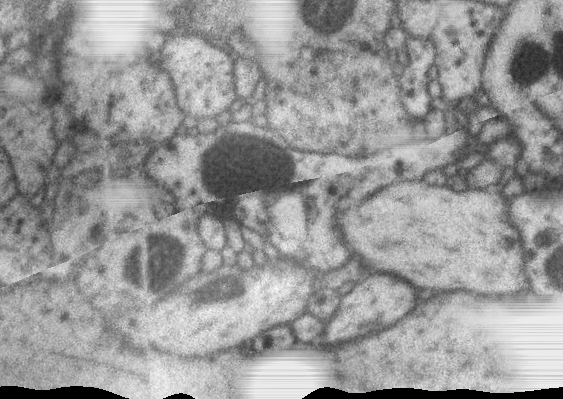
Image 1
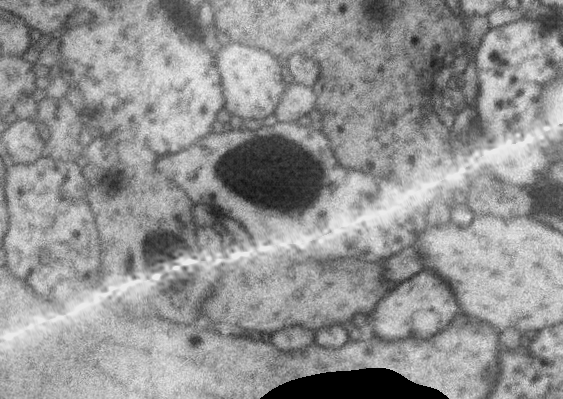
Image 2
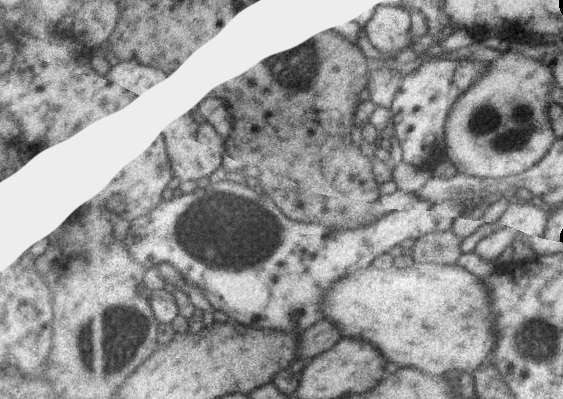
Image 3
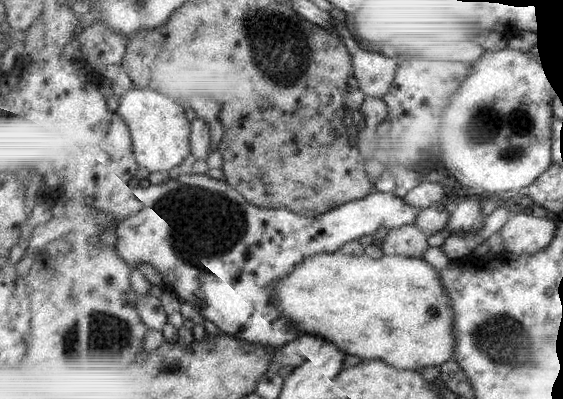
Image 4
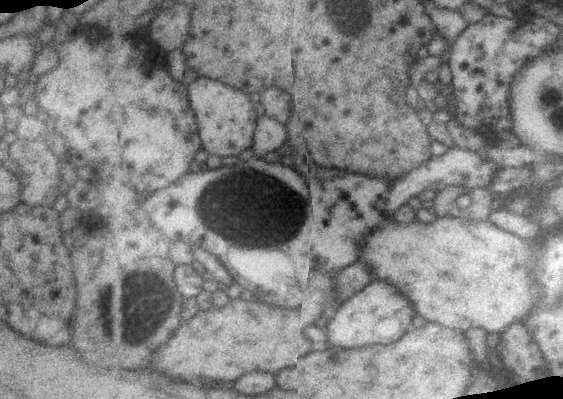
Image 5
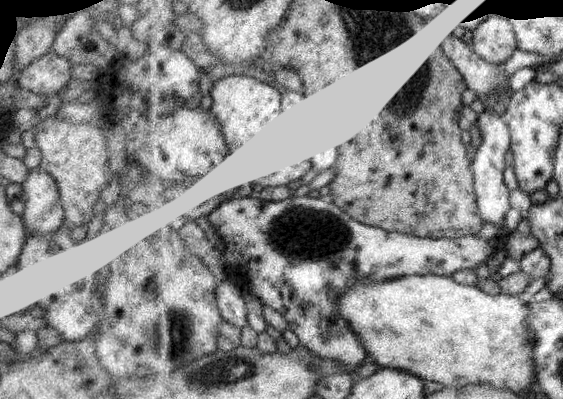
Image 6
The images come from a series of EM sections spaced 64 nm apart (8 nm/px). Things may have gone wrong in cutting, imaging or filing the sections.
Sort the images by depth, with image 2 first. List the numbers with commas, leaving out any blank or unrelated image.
2, 5, 3, 4, 1, 6

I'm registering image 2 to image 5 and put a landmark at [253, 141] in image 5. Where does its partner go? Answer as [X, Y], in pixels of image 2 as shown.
[278, 104]

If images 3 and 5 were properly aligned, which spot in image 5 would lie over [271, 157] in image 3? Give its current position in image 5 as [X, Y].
[327, 110]

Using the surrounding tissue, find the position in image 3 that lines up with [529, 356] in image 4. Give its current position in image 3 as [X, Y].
[559, 357]

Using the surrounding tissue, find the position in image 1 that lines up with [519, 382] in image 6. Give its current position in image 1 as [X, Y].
[502, 282]

